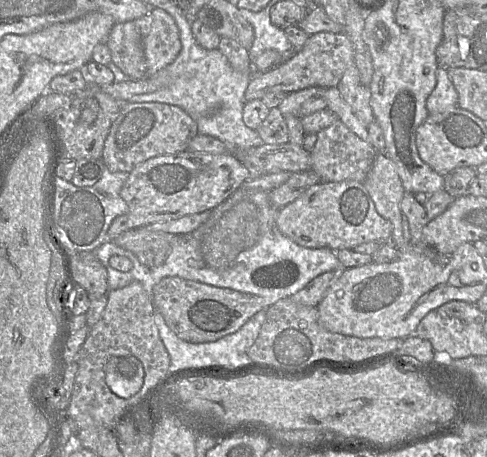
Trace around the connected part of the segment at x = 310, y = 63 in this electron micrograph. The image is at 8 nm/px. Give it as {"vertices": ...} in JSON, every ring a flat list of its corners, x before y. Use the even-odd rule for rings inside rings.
{"vertices":[[327,31,309,35,304,46,288,55,283,63,266,72,251,74,245,91,245,100,248,102,262,99,268,93,291,93,308,87,336,87,346,69,353,64,354,47,343,32]]}

